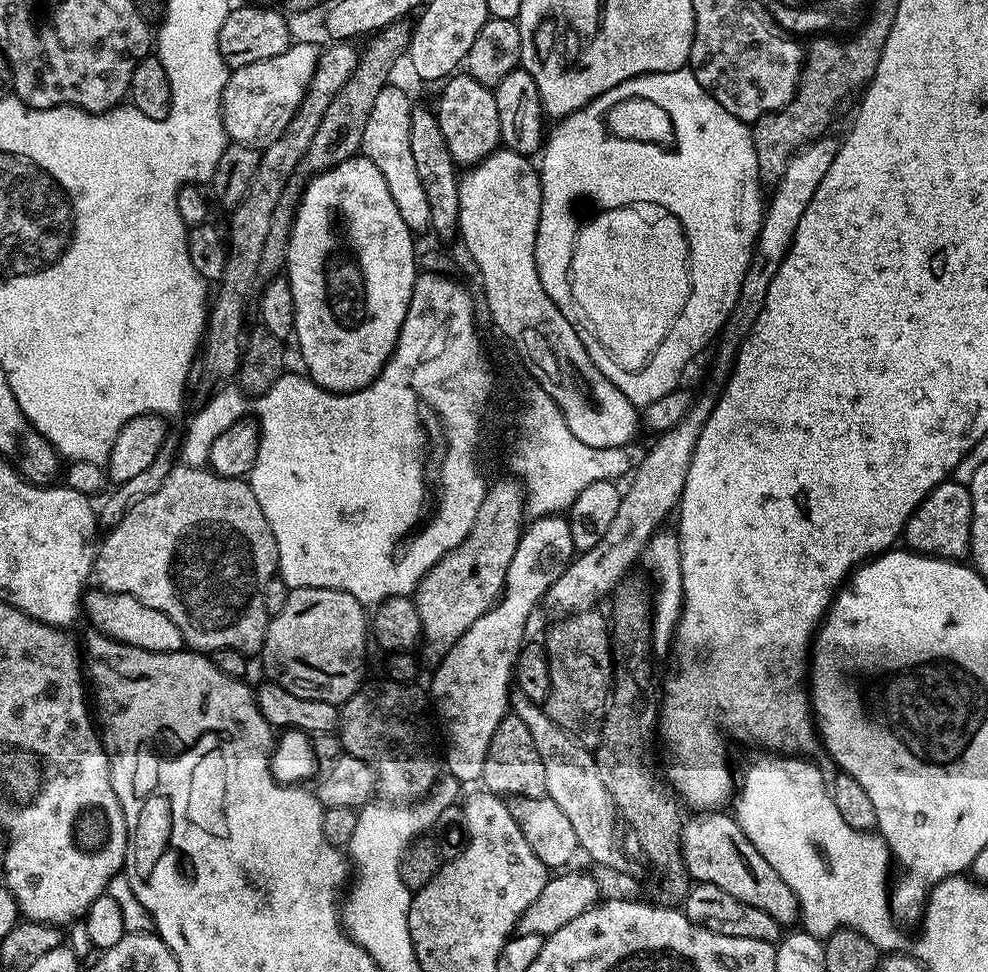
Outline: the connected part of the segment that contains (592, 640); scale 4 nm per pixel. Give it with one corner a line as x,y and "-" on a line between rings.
599,610
587,612
573,612
567,618
555,621
556,625
548,632
546,647
549,658
550,688
546,699
546,711
548,717
562,730
577,737
585,748
592,750
600,743
600,731
604,721
604,711
608,705
608,693
612,690
612,678
614,675
614,661
612,659
612,637
610,624

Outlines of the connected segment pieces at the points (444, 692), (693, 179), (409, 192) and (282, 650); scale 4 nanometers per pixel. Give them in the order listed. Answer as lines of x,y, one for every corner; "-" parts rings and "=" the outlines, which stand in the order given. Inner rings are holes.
560,514
535,517
520,533
518,550
514,550
514,558
510,558
500,599
470,626
470,630
466,630
466,634
462,634
462,638
458,638
444,659
435,665
430,700
436,703
436,712
444,727
444,740
448,743
444,752
442,748
442,760
447,775
455,780
480,780
482,766
490,750
490,738
494,738
498,722
502,722
502,718
510,712
513,672
520,649
526,643
524,631
528,628
528,619
536,607
541,607
544,595
554,582
558,582
573,559
569,521
=
685,66
674,70
673,72
651,72
645,76
635,76
632,80
622,82
618,86
614,86
614,90
606,90
606,94
602,94
598,98
594,98
585,108
580,108
577,112
572,112
563,120
555,125
556,129
552,133
550,131
546,136
546,143
542,148
544,161
539,161
538,171
540,173
540,185
542,186
542,210
540,211
540,221
538,222
538,234
536,235
536,251
540,254
555,254
562,258
568,251
572,251
572,232
576,228
576,215
580,213
580,208
585,208
588,204
625,204
629,200
647,200
655,205
658,209
667,209
668,202
674,200
674,213
679,214
681,222
690,222
690,224
682,224
682,226
692,226
690,230
694,230
696,226
696,240
700,244
694,244
694,260
688,260
690,266
690,278
694,278
694,286
690,286
690,301
684,318
675,320
675,328
666,334
666,342
662,342
662,348
654,350
652,358
646,360
642,364
642,372
640,374
628,374
628,372
620,372
620,368
610,360
610,358
594,358
594,360
604,360
604,368
602,374
606,374
606,378
610,378
610,382
614,382
614,386
618,386
618,390
622,390
622,394
626,394
626,398
630,398
627,392
644,392
640,386
644,384
656,384
660,382
660,374
672,372
672,387
674,382
682,382
684,376
684,367
695,358
696,352
692,348
676,348
673,346
674,341
682,336
712,336
719,337
724,330
724,323
730,318
730,314
734,310
734,302
738,302
738,290
742,290
742,278
748,269
748,263
752,257
752,251
756,248
756,239
760,233
760,223
764,220
764,209
766,207
765,197
760,197
760,188
762,189
762,181
758,174
758,154
754,154
754,138
752,137
751,127
745,121
734,118
734,114
730,114
730,110
726,110
717,102
717,100
707,92
698,82
698,78
692,73
691,67
-
698,208
698,224
694,224
694,212
692,216
686,214
688,210
-
702,210
706,214
708,220
708,236
704,236
702,232
=
385,86
378,98
374,98
374,110
370,110
360,152
367,160
374,162
382,178
386,178
386,187
390,189
390,198
394,198
394,206
398,206
402,222
406,222
413,234
427,233
432,226
430,202
426,202
426,190
422,190
422,178
418,178
414,153
410,151
410,114
414,101
402,89
392,87
=
293,588
289,591
282,610
278,610
278,614
269,619
266,638
264,639
264,645
260,647
258,659
264,663
264,672
268,675
265,677
271,683
282,686
282,690
290,690
290,694
298,694
298,698
310,698
318,702
330,702
331,704
340,706
343,705
344,701
349,700
365,683
364,655
368,652
368,644
370,645
370,616
366,611
365,605
358,602
358,598
354,598
337,588

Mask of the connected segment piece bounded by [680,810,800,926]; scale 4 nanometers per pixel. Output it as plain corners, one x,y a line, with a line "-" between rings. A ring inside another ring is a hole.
704,810
683,821
680,847
684,849
684,865
689,877
697,884
713,884
726,890
726,894
738,898
738,902
746,902
746,906
766,910
766,914
781,926
795,925
800,918
800,903
794,890
790,890
790,886
782,882
778,870
754,850
750,838
746,838
742,826
738,826
735,815
728,813
727,816
726,813
724,810

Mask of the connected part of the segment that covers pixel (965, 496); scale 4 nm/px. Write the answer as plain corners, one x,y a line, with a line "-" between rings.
952,478
943,480
934,490
928,492
927,498
916,507
914,514
904,524
903,543
911,551
921,556
938,556
942,560
963,561
969,555
972,546
972,499
966,484
959,484

